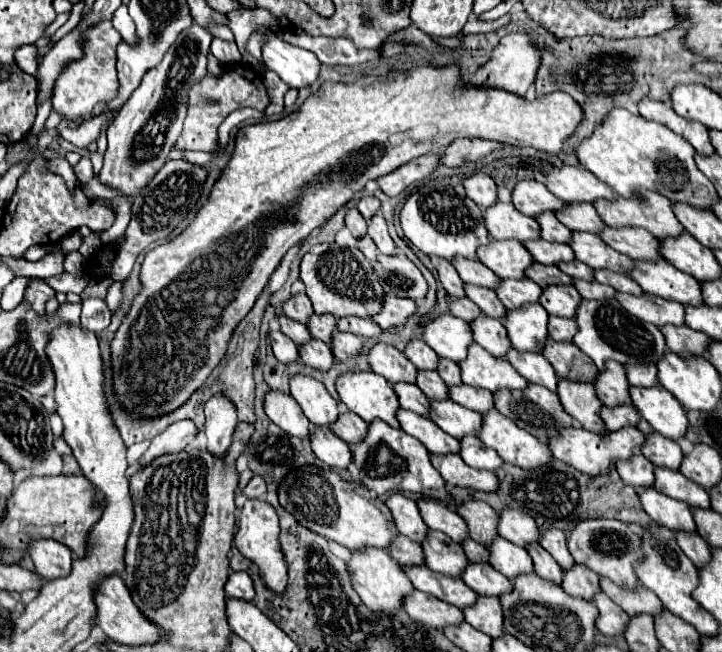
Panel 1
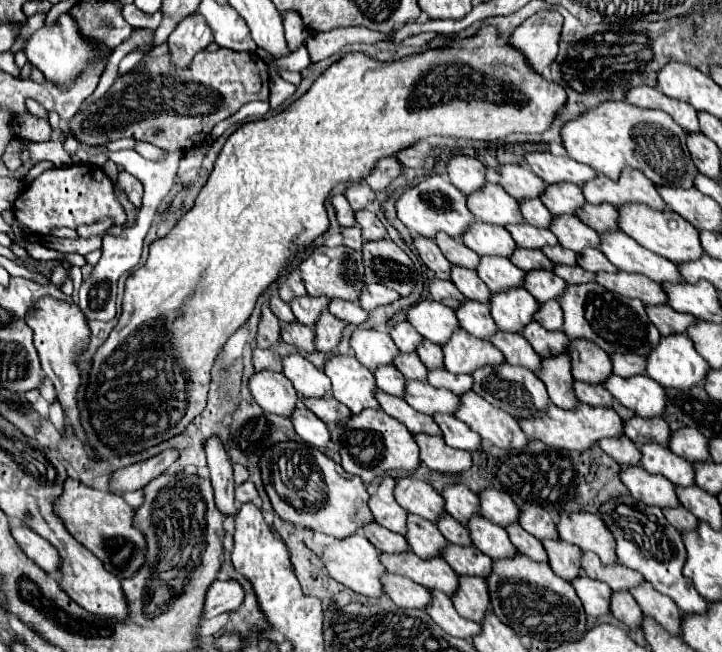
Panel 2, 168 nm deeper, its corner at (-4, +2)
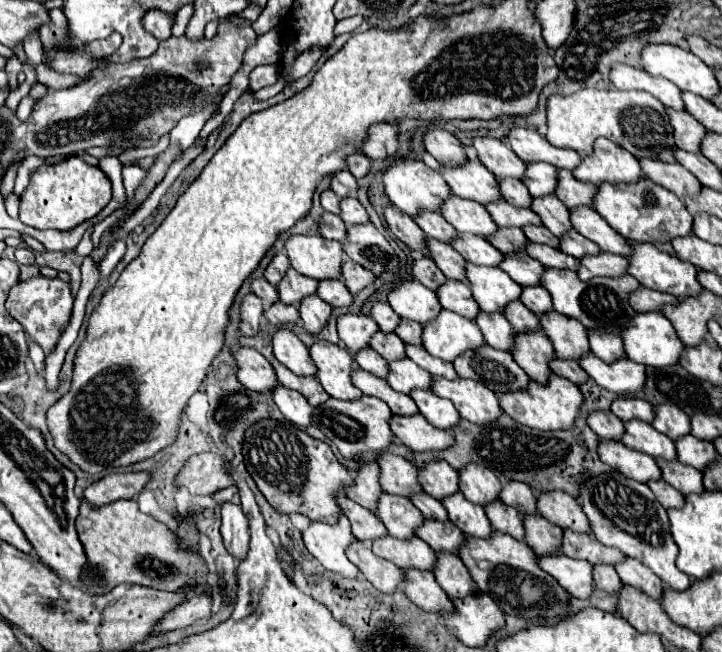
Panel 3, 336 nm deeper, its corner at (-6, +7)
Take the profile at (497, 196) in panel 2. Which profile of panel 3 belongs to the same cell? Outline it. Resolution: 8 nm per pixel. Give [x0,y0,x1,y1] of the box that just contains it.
[440,160,502,204]

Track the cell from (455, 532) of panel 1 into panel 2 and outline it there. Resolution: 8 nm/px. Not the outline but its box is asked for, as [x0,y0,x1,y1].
[394,477,444,521]

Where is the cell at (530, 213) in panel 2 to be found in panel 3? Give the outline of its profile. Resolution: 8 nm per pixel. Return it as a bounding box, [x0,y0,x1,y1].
[498,178,532,208]

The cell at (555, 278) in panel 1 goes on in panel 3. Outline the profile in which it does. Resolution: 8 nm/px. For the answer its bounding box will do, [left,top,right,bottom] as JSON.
[488,228,528,254]

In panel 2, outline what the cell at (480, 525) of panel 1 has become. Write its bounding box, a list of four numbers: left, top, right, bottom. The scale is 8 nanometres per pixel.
[442,483,480,525]

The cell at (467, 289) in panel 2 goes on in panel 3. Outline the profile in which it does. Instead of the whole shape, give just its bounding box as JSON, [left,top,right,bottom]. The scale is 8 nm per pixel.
[428,238,468,282]

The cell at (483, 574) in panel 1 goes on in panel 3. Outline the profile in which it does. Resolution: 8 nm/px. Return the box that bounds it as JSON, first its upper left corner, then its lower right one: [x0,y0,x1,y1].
[416,520,466,554]

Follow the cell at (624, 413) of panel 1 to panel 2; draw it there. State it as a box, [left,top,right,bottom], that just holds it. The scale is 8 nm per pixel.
[572,381,612,407]

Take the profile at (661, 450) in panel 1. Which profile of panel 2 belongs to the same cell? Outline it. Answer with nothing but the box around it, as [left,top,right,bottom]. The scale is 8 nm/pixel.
[624,415,670,447]

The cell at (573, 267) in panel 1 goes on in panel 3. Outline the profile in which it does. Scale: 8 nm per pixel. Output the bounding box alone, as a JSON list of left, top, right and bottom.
[522,226,560,248]

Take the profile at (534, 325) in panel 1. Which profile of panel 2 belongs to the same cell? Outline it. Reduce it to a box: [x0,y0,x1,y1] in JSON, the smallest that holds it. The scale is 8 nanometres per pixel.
[488,287,538,333]

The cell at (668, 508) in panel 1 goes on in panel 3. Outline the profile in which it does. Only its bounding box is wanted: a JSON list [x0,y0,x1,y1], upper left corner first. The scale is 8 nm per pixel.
[600,440,662,484]

